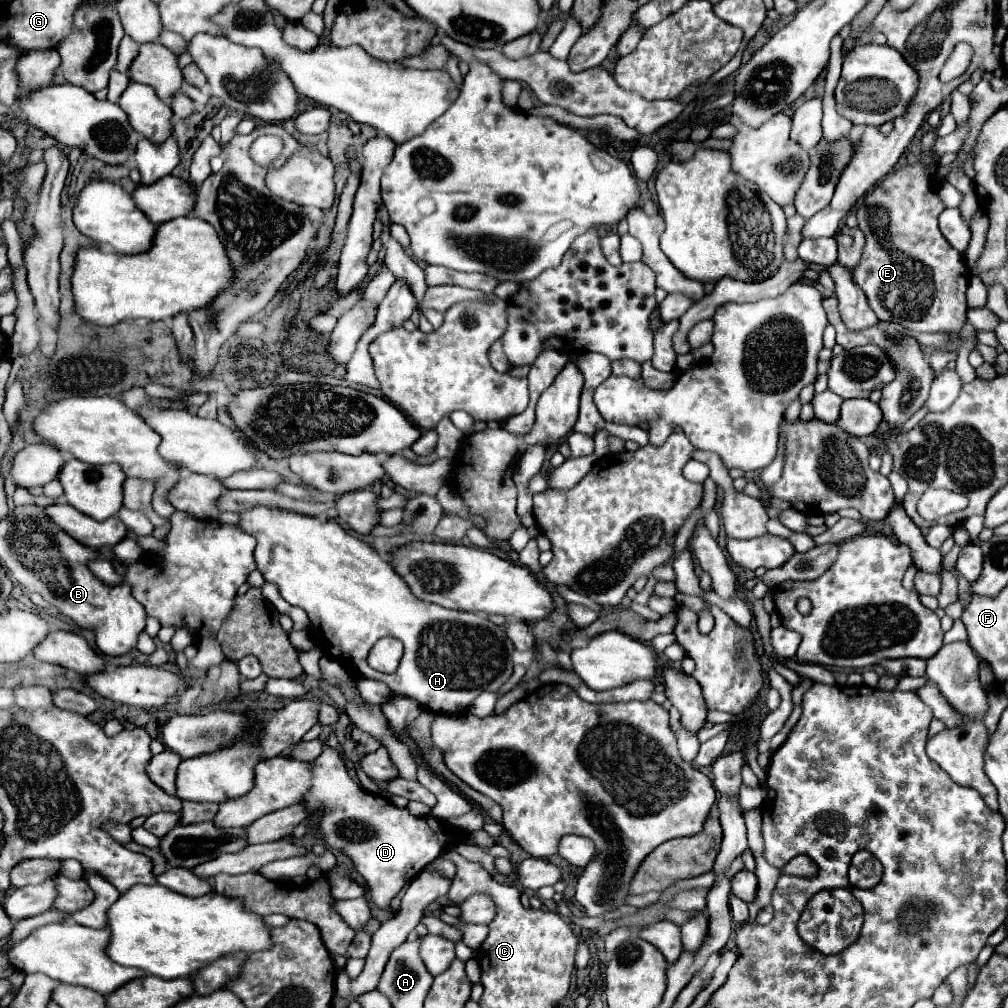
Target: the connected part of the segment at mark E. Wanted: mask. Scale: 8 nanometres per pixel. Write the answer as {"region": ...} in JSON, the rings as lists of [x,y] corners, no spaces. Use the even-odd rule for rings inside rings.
{"region":[[[922,162],[906,164],[894,168],[880,186],[876,186],[868,196],[864,196],[856,204],[858,228],[866,236],[866,248],[862,260],[856,268],[852,268],[854,280],[868,296],[870,308],[876,312],[880,320],[902,324],[908,330],[918,332],[958,332],[966,322],[966,286],[969,279],[968,268],[964,266],[962,252],[954,250],[938,228],[938,214],[946,208],[936,196],[938,184],[930,180]]]}

